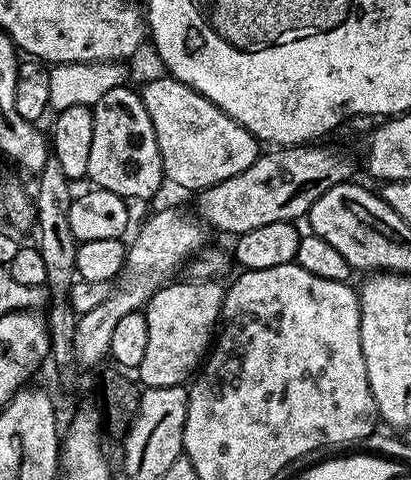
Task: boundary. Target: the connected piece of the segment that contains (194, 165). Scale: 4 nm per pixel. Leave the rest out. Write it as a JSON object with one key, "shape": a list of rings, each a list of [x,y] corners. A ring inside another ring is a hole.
{"shape":[[[162,75],[149,81],[145,89],[140,90],[143,103],[147,107],[147,115],[151,115],[151,123],[155,127],[155,135],[161,152],[161,165],[165,169],[166,178],[174,181],[181,189],[200,191],[215,183],[223,183],[223,179],[231,179],[231,175],[239,175],[239,171],[247,171],[251,163],[259,155],[259,142],[246,131],[235,119],[231,119],[215,103],[211,103],[201,93],[195,92],[174,77]]]}

